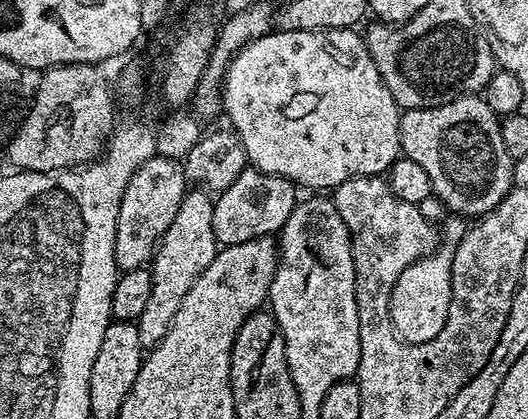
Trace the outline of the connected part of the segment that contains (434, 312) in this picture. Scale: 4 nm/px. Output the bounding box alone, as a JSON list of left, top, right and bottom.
[391,215,464,345]

